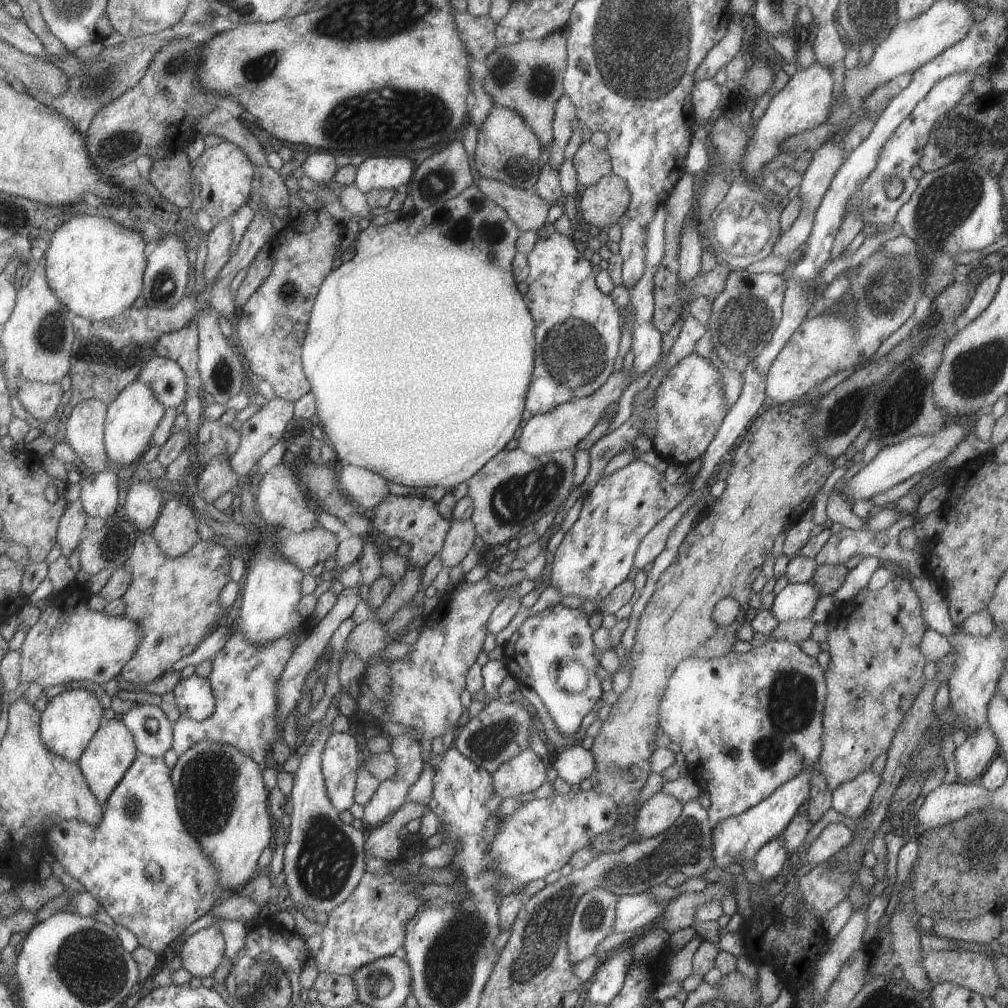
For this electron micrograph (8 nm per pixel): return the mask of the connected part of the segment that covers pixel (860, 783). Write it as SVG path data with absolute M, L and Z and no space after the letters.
M871 770L842 782L832 790L831 808L857 821L863 813L866 813L867 807L870 807L872 794L879 783L880 775Z

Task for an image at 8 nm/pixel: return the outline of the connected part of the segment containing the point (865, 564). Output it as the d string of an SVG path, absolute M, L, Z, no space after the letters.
M864 556L854 568L847 571L842 585L830 594L835 604L849 602L849 599L861 588L865 587L871 573L879 566L880 560L872 556Z

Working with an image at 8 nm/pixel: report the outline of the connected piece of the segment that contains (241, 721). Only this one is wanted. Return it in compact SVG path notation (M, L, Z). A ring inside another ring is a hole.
M239 629L233 630L223 648L210 660L212 669L207 680L215 694L213 714L199 722L182 717L172 723L172 749L177 756L193 743L210 740L235 746L257 764L265 761L267 750L270 750L278 738L276 684L287 659L306 636L307 634L301 631L292 637L266 642L266 645L252 645Z

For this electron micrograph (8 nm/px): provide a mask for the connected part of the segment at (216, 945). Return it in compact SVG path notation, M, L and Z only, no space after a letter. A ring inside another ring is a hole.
M217 925L209 926L192 934L175 954L181 957L181 968L206 983L224 956L224 938Z

